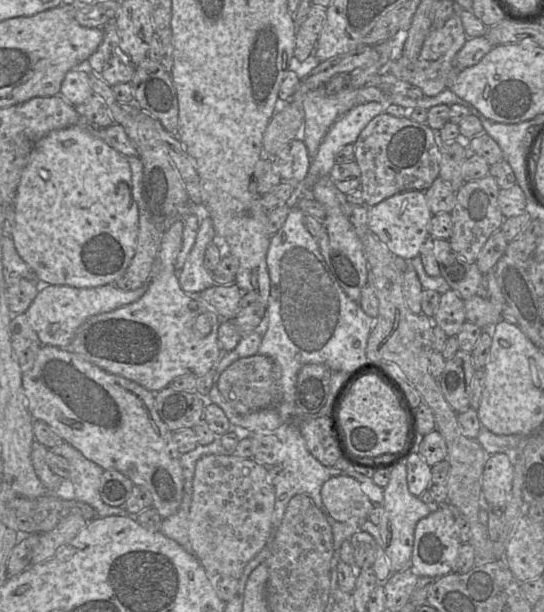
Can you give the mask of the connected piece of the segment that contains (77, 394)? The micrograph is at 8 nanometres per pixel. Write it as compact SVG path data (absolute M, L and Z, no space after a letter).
M43 345L29 369L24 369L22 376L22 384L27 400L27 407L34 420L40 420L49 425L64 442L72 445L79 450L88 460L94 462L104 470L117 470L127 478L129 478L134 485L145 488L152 497L152 507L158 512L162 519L168 518L175 514L183 499L184 476L183 468L181 466L180 454L173 442L173 432L170 431L165 423L161 420L155 408L154 394L139 384L128 380L124 377L110 374L93 363L85 360L79 355L69 351L68 349L58 348L54 346Z

